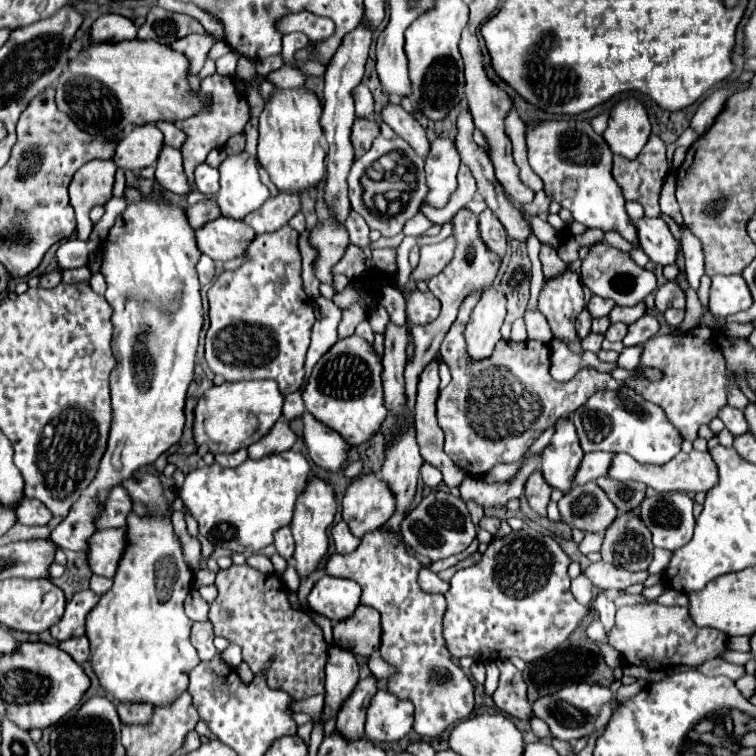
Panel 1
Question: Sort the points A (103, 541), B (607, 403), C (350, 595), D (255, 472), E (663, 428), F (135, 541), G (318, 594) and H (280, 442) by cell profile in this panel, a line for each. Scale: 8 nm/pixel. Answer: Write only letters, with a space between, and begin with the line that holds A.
A
B E
C G
D
F
H

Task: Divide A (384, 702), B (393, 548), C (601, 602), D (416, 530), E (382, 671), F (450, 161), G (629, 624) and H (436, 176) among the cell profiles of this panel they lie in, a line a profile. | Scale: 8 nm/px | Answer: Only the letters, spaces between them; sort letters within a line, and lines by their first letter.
A
B
C
D
E
F H
G

